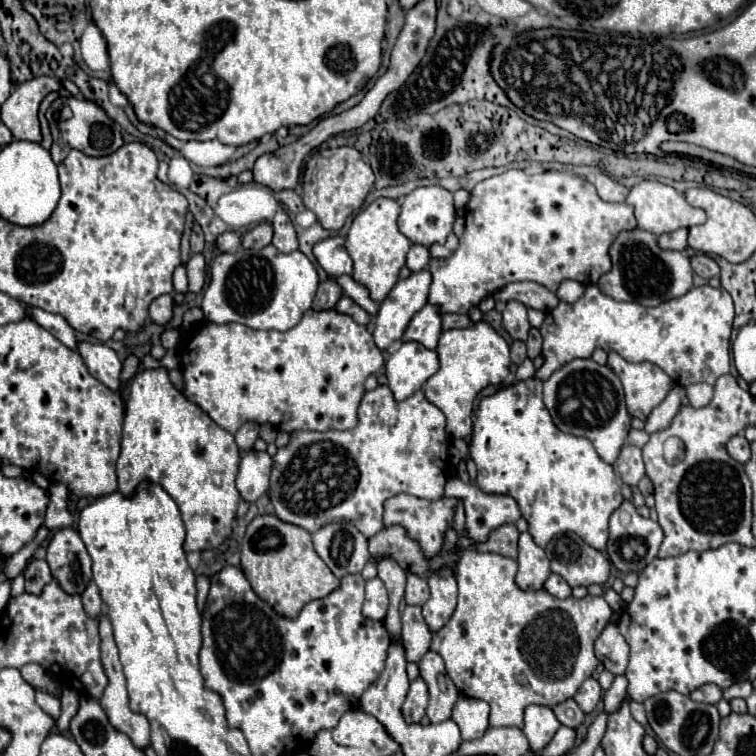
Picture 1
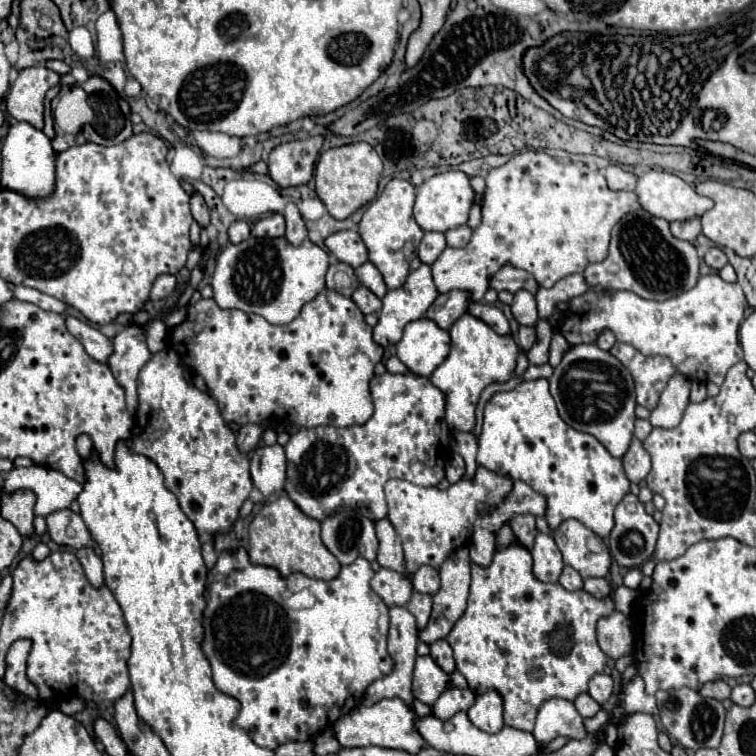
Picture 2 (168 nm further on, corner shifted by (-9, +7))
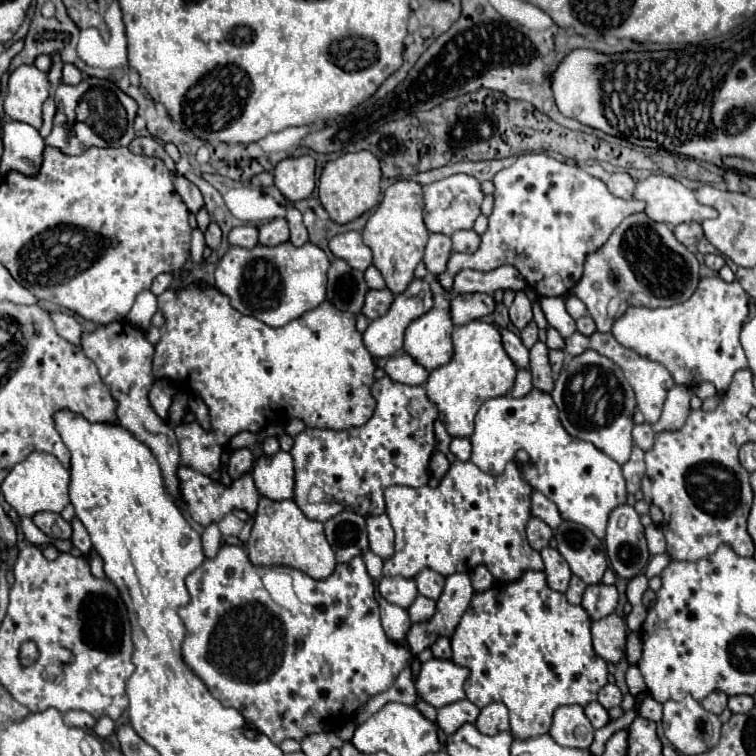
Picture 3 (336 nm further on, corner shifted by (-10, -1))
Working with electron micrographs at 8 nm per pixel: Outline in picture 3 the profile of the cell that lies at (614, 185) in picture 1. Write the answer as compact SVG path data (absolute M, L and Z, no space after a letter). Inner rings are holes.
M612 173L608 179L608 191L620 199L632 199L636 181L628 173Z

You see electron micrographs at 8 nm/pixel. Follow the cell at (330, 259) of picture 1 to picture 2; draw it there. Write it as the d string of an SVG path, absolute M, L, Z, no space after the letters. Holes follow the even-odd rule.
M353 229L331 233L325 239L325 245L327 245L329 253L333 253L339 261L343 261L351 267L361 267L367 261L367 247L361 241L359 233Z

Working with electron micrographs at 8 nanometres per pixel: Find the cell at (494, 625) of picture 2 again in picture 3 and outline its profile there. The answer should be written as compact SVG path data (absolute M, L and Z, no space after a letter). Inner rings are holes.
M524 571L516 581L510 581L510 583L496 583L492 585L490 589L486 591L476 591L472 601L470 601L470 607L466 609L466 613L462 615L462 621L460 625L456 627L454 635L452 635L452 651L454 651L454 657L452 661L460 667L466 667L470 671L470 677L466 679L466 685L464 685L464 691L466 691L466 699L472 701L474 705L478 705L480 709L486 707L488 703L492 701L502 701L508 711L510 711L510 731L514 735L514 739L520 739L520 741L526 741L526 739L532 739L532 737L538 737L538 735L544 735L548 733L550 729L550 723L552 723L552 713L562 707L562 705L588 705L590 701L596 699L598 695L598 689L602 689L602 685L606 685L606 677L608 677L608 663L598 657L594 653L594 647L592 647L592 639L590 639L590 625L592 625L592 619L588 615L588 611L582 607L582 605L570 605L566 595L564 593L558 593L558 591L552 591L548 585L546 585L546 575L544 571Z

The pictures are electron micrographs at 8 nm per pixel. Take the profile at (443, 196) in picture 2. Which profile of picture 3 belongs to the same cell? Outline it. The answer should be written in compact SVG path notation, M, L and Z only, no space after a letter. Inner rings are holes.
M450 175L436 183L424 187L424 225L430 233L452 235L458 229L472 229L476 217L480 215L480 203L484 195L480 191L478 179L470 175Z

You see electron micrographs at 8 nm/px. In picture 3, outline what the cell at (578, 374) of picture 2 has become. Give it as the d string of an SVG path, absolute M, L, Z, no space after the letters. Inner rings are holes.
M588 349L572 357L572 361L560 371L550 395L560 411L564 429L572 437L590 441L620 465L630 459L630 451L634 445L632 413L636 407L636 395L618 365L614 365L608 357Z

